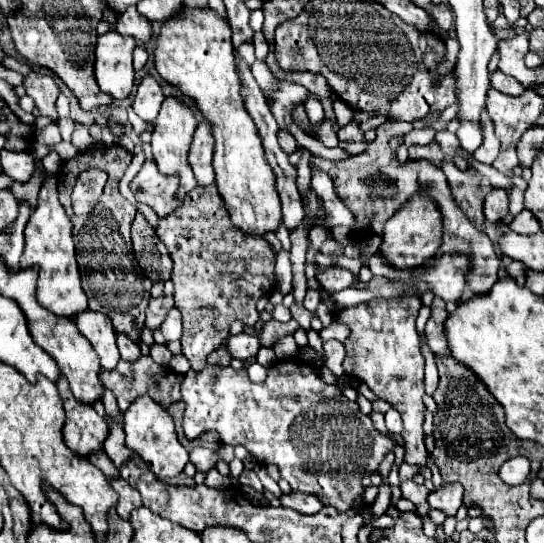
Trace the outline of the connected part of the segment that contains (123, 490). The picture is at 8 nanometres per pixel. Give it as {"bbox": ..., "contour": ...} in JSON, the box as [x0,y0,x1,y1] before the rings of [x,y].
{"bbox":[108,477,142,519],"contour":[[[118,477],[118,479],[108,479],[108,483],[110,483],[110,487],[112,487],[112,489],[118,493],[118,497],[120,497],[118,503],[116,503],[118,515],[120,515],[122,519],[128,519],[130,511],[142,505],[142,499],[140,499],[138,491],[136,491],[134,487],[130,487],[126,481],[122,481],[120,477]]]}

